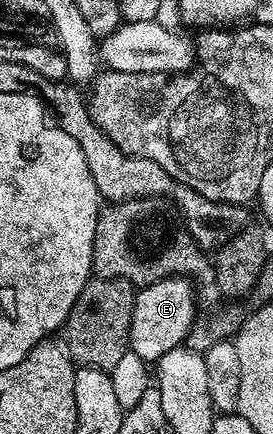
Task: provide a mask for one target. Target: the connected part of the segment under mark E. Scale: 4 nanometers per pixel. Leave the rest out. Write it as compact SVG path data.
M161 278L135 293L129 351L147 364L157 364L168 352L185 343L196 317L196 290L191 279Z

